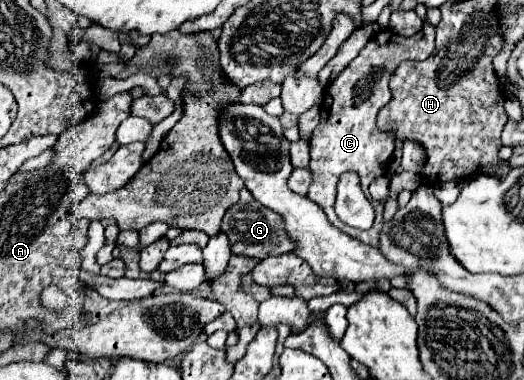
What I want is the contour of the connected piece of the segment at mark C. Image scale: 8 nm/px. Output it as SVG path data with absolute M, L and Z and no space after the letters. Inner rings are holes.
M423 23L423 29L409 39L395 35L389 29L381 31L373 39L369 39L369 43L361 49L361 53L327 87L327 97L321 105L321 121L315 127L315 131L311 135L311 143L309 143L309 147L311 147L309 169L313 173L313 181L311 181L307 197L311 195L311 199L325 211L327 219L335 227L339 227L347 235L353 235L355 239L359 239L365 245L373 245L373 247L379 245L379 231L383 225L383 203L371 199L367 189L375 177L385 173L385 169L389 165L387 161L391 159L391 155L395 151L395 137L377 127L377 113L391 101L389 77L393 75L399 61L405 61L405 59L425 61L427 57L433 55L433 51L435 51L435 27L431 27L427 23ZM343 171L359 173L361 189L375 209L375 223L369 231L361 231L361 229L341 223L333 211L337 181Z

